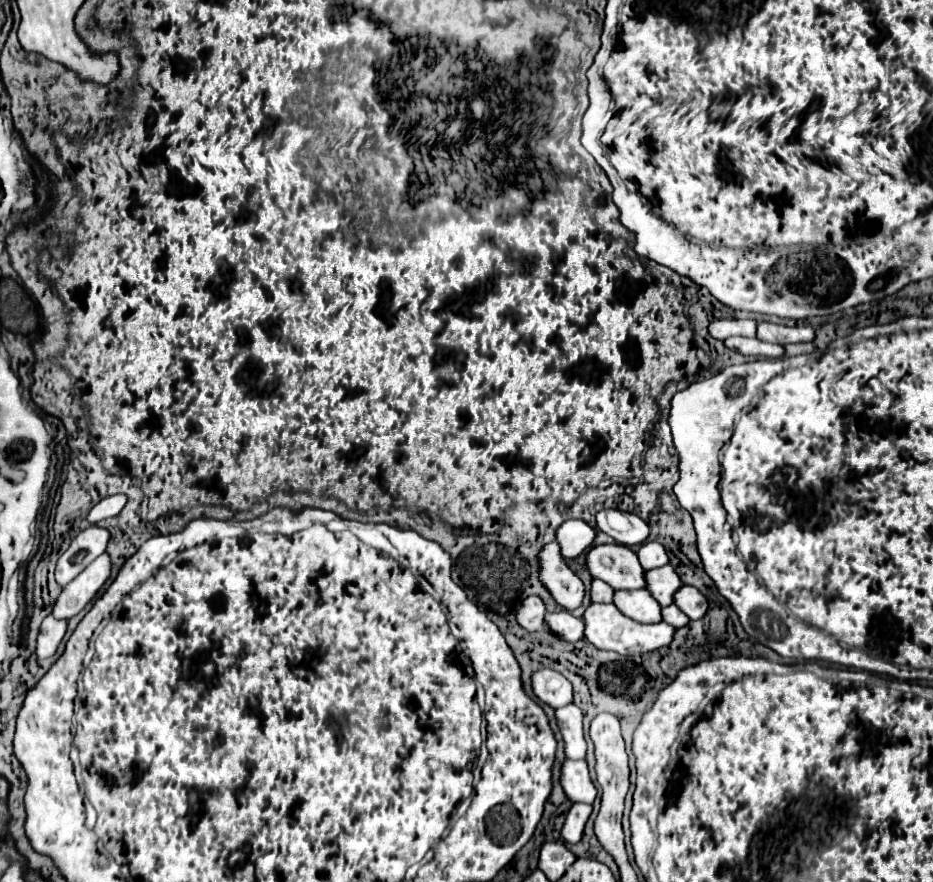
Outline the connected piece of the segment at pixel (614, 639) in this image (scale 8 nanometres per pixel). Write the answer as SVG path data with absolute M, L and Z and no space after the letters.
M590 604L582 614L582 622L584 622L584 638L590 644L594 644L598 650L614 650L622 656L638 656L638 654L646 654L662 646L668 646L676 630L674 626L668 626L666 622L638 624L626 618L624 614L620 614L618 608L612 604Z

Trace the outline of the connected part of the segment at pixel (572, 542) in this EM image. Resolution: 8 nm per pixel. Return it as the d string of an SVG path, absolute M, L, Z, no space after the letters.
M566 520L556 530L556 542L564 558L576 558L594 542L594 530L582 520Z

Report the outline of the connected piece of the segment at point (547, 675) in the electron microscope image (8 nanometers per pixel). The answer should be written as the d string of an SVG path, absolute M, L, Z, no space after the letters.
M542 668L532 674L532 690L544 704L560 708L572 702L572 684L556 670Z

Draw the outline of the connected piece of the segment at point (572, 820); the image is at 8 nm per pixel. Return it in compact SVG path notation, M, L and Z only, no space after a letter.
M582 802L572 804L572 808L570 808L568 814L566 814L562 832L560 832L562 838L564 838L564 842L568 842L568 844L580 842L582 830L584 830L584 824L586 824L590 812L592 812L592 806L590 806L590 804L582 804Z

